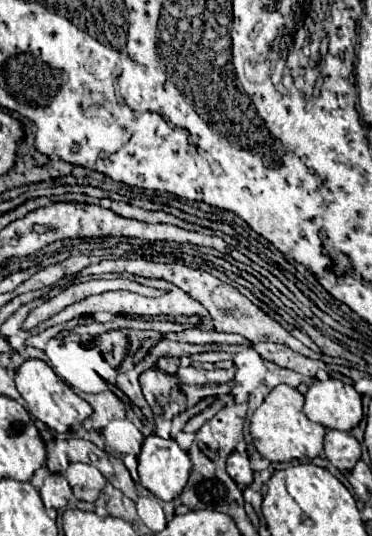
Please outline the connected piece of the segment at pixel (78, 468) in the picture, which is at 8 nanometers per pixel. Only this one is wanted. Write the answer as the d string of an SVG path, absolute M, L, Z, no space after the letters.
M70 463L66 469L66 479L80 501L96 501L106 487L106 477L88 463Z

